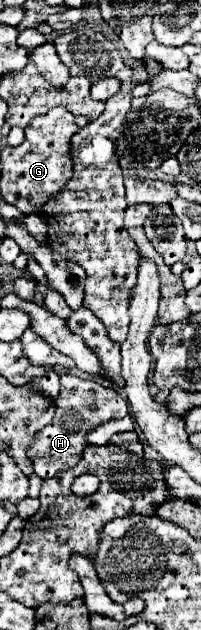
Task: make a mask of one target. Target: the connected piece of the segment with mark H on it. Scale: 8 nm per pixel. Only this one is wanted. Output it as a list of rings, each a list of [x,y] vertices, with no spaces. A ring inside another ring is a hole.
[[[61,376],[61,392],[59,398],[55,400],[55,416],[53,420],[35,434],[35,440],[31,444],[31,458],[35,460],[33,468],[35,474],[39,474],[39,478],[51,478],[55,476],[59,470],[75,466],[79,462],[79,456],[83,454],[83,448],[87,446],[85,434],[95,428],[97,424],[105,422],[105,420],[115,420],[115,418],[123,418],[129,414],[129,404],[125,400],[125,396],[109,386],[101,386],[97,382],[89,382],[89,380],[69,380],[69,384],[65,384],[65,376]],[[71,382],[79,382],[75,384],[77,388],[73,388]],[[77,390],[77,392],[73,392]]]

